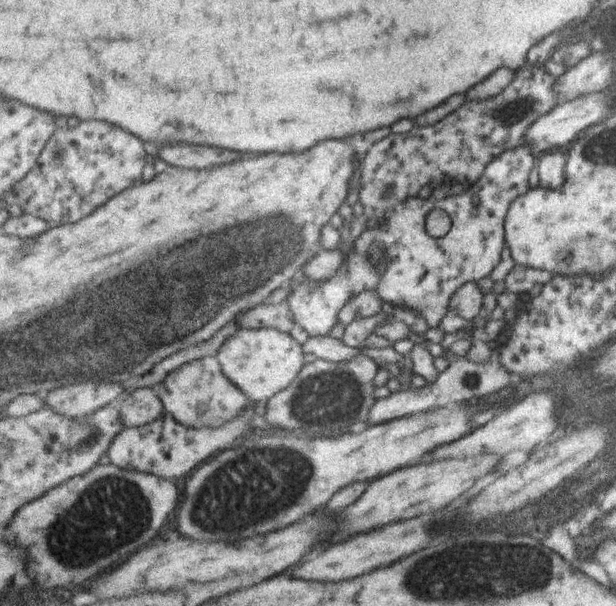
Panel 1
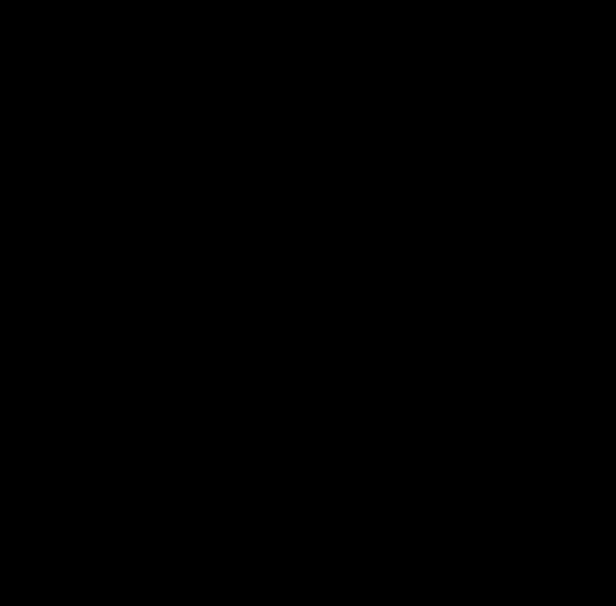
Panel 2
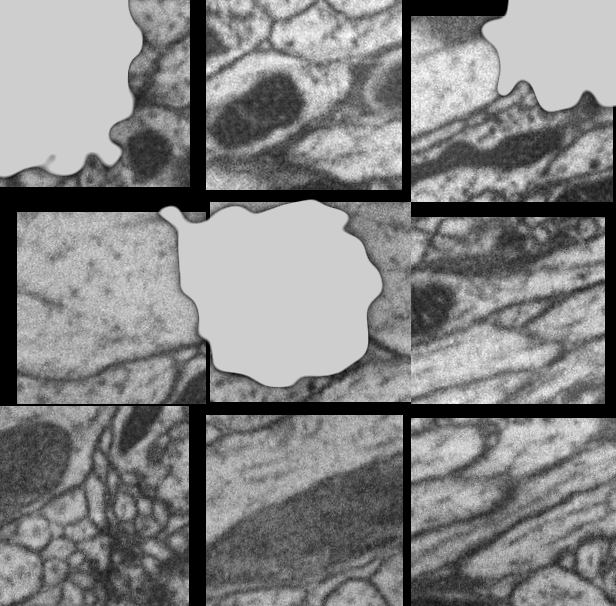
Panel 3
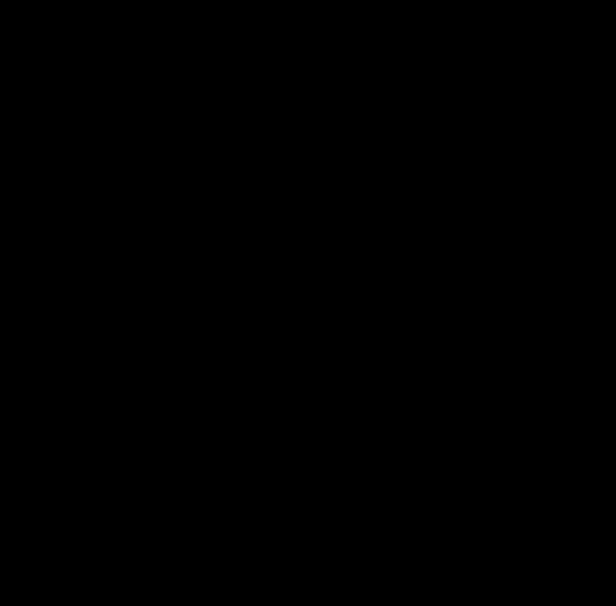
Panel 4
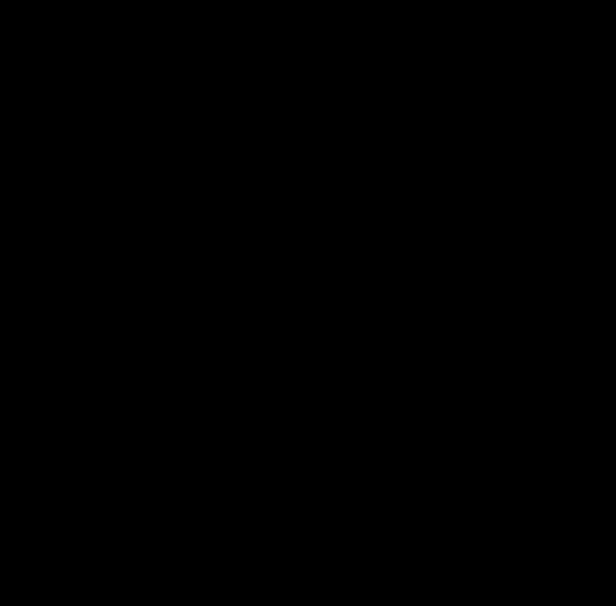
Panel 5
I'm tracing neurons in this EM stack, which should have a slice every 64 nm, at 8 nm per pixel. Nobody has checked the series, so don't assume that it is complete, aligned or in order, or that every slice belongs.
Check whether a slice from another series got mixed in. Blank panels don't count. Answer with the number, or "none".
none

